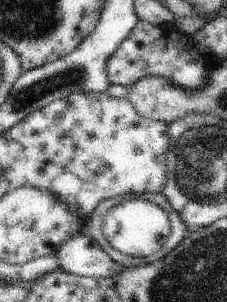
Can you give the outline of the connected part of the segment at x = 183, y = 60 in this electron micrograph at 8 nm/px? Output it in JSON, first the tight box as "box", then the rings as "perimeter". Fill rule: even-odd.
{"box":[109,20,211,90],"perimeter":[[[140,20],[137,27],[131,31],[130,36],[123,41],[121,47],[111,56],[109,60],[109,79],[112,85],[134,86],[147,76],[163,76],[171,78],[174,84],[180,88],[189,90],[202,90],[206,88],[208,81],[211,80],[211,60],[205,57],[197,44],[189,34],[181,33],[177,27],[171,26],[161,29],[147,20]]]}

